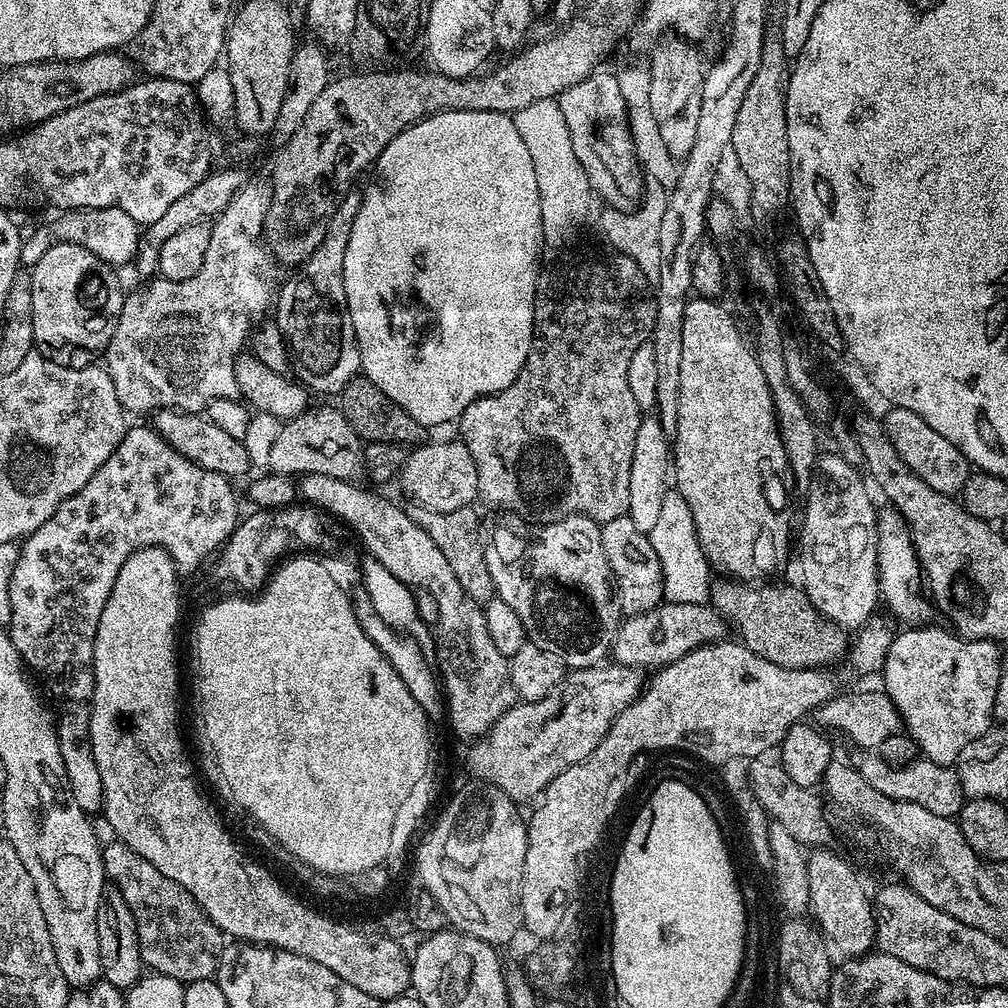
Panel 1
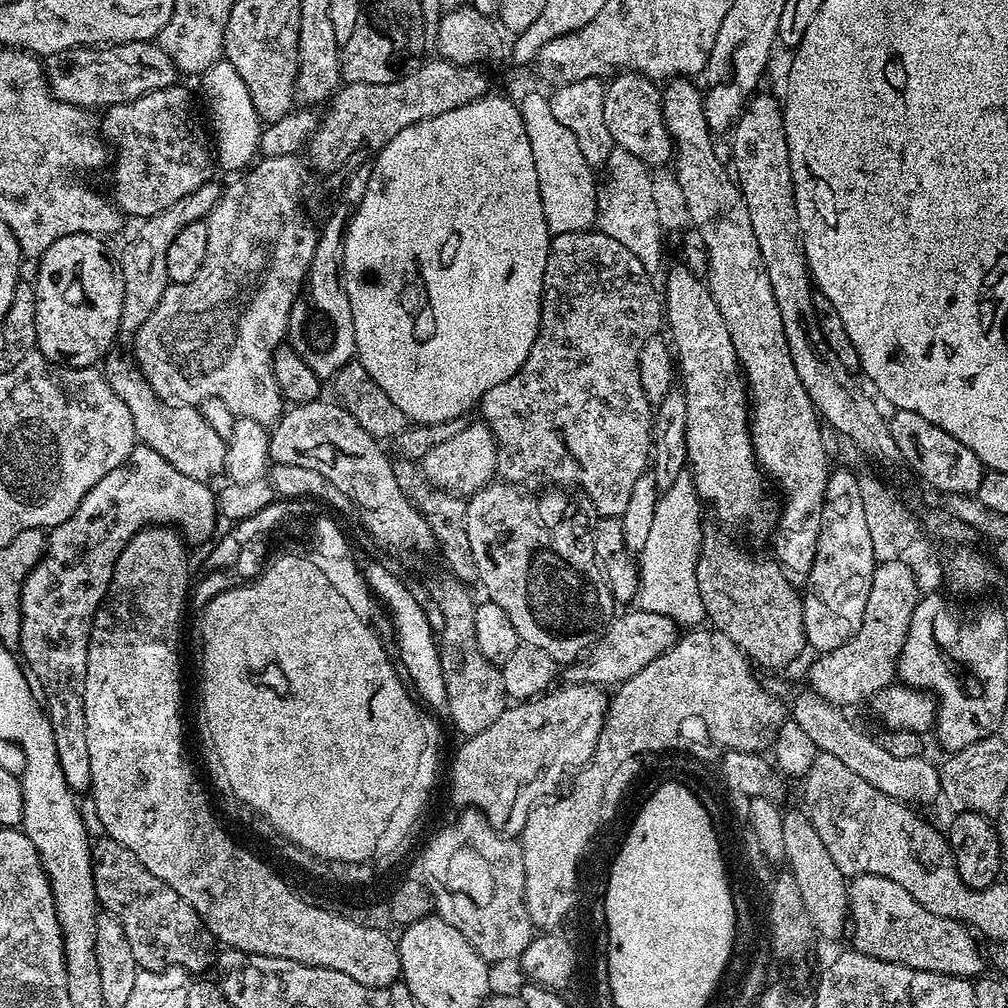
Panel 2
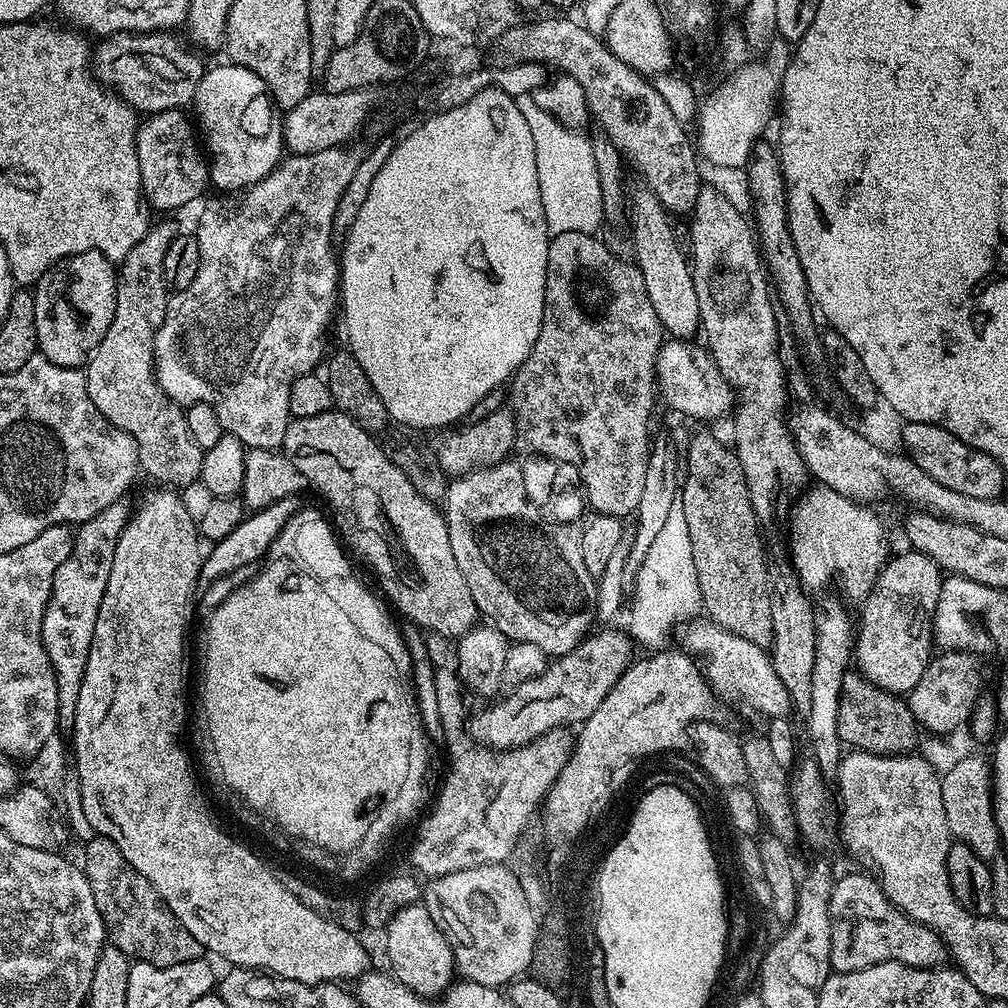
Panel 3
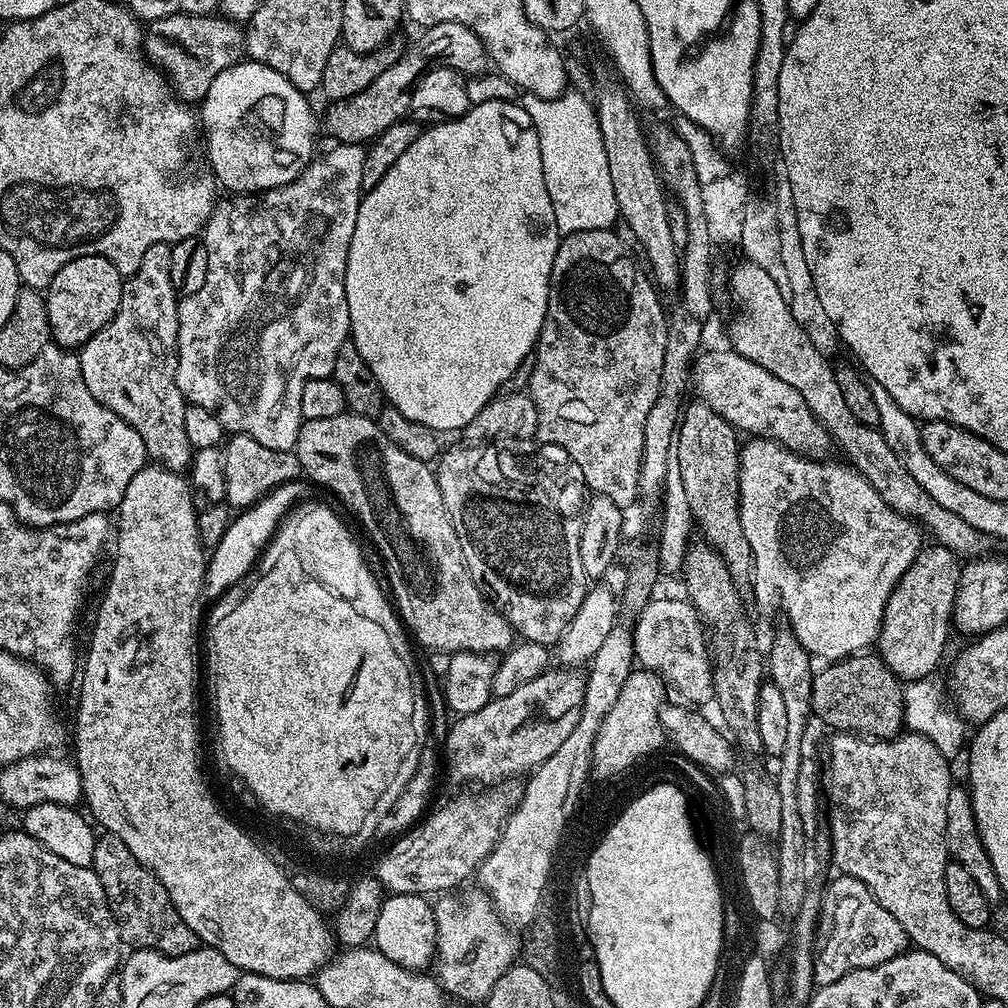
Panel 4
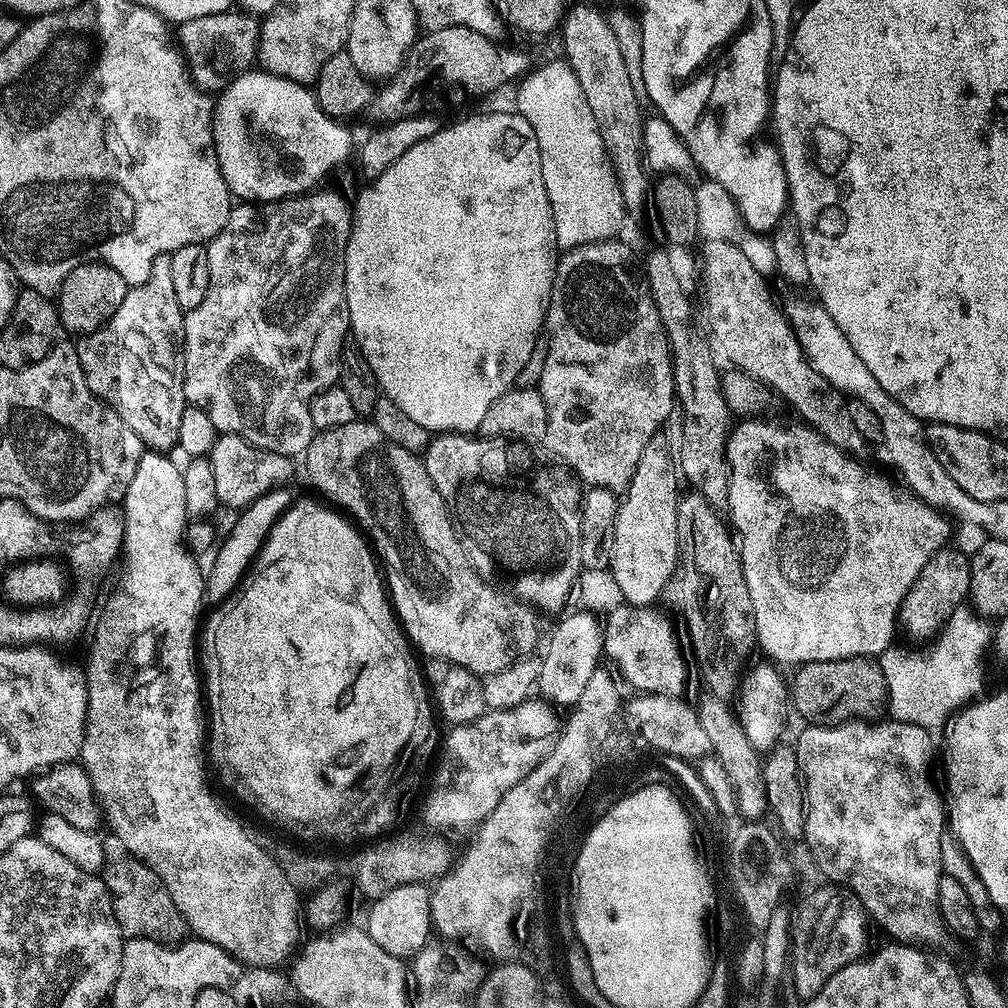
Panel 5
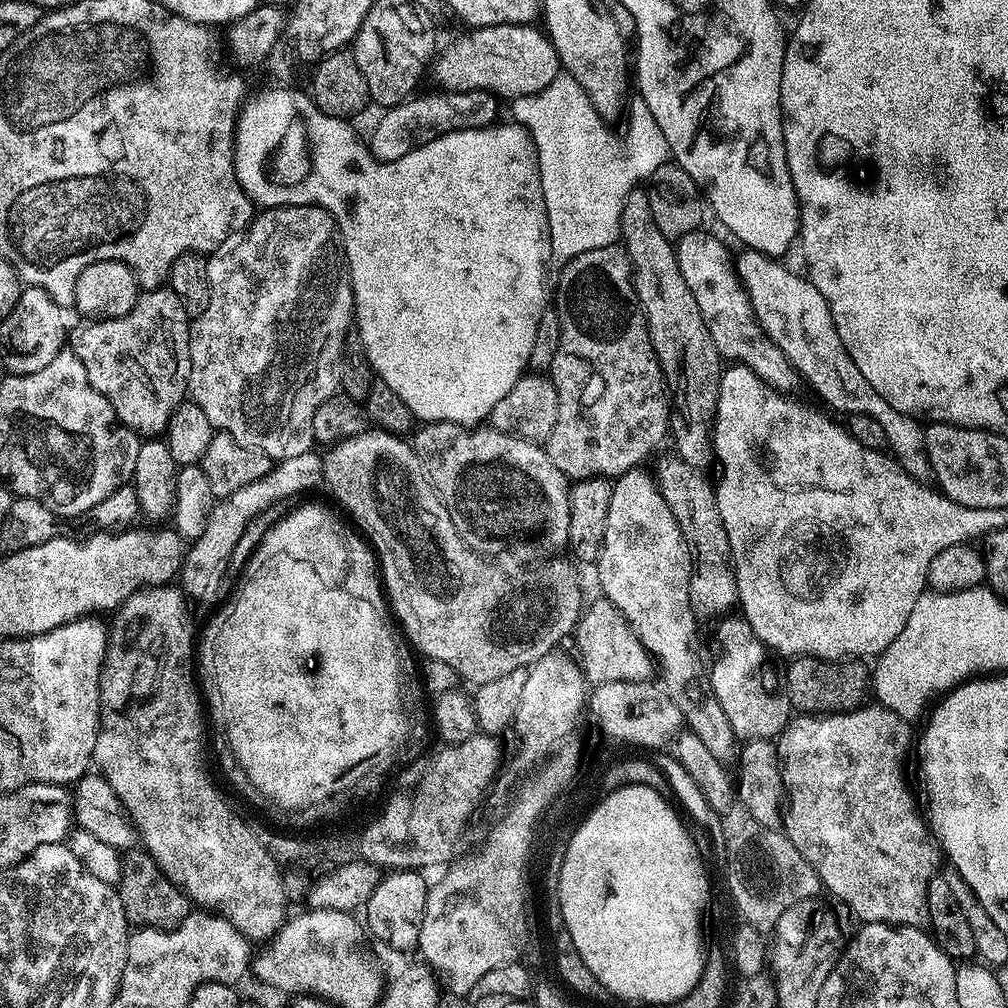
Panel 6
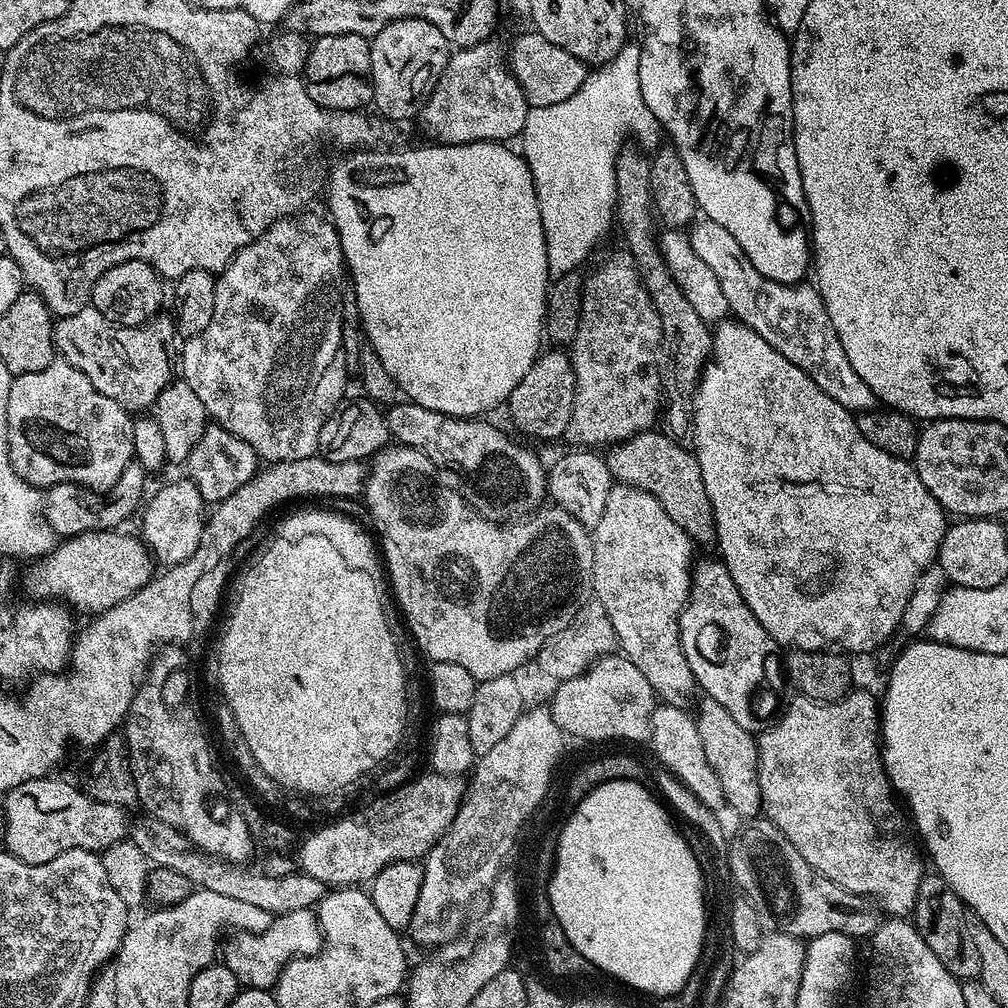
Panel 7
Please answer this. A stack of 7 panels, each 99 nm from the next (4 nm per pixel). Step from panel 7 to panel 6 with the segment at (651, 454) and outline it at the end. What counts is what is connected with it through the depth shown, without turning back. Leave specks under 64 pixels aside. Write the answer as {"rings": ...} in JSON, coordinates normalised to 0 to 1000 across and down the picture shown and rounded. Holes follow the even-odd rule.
{"rings":[[[670,450],[650,453],[651,468],[649,475],[657,494],[661,494],[661,502],[665,502],[665,510],[673,518],[683,543],[687,546],[687,569],[685,573],[685,597],[691,608],[719,608],[722,602],[731,598],[730,571],[726,567],[726,551],[724,538],[720,534],[720,522],[716,522],[712,510],[710,485],[705,475],[697,472],[695,465],[689,460],[682,460],[678,454]]]}

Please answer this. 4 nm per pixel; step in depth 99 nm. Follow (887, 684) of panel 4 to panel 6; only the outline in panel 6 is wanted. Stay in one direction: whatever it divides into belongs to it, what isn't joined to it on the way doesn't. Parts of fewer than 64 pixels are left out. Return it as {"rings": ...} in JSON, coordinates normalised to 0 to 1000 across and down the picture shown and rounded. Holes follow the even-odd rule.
{"rings":[[[791,651],[781,656],[782,664],[777,664],[778,682],[782,684],[782,691],[787,703],[794,708],[824,708],[826,706],[846,706],[858,697],[863,687],[863,667],[856,663],[849,653],[836,655],[813,655],[811,651]]]}

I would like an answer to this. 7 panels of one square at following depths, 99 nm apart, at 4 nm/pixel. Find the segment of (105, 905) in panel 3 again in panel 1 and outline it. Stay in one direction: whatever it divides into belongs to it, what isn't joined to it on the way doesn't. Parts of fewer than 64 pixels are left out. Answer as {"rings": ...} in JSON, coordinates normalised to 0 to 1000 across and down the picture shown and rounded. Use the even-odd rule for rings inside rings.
{"rings":[[[115,832],[111,837],[102,838],[99,850],[103,856],[104,870],[118,883],[121,891],[125,891],[125,899],[129,899],[129,907],[133,907],[133,919],[137,923],[137,938],[144,961],[157,968],[173,970],[182,977],[211,971],[218,957],[224,930],[218,920],[202,906],[200,899],[196,899],[194,892],[184,881],[177,879],[177,875],[165,871],[157,859],[145,855],[141,847],[129,843],[122,833]]]}

